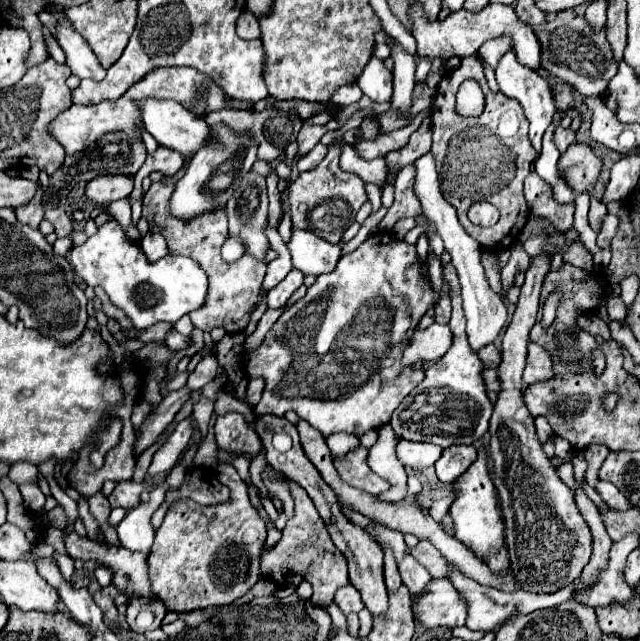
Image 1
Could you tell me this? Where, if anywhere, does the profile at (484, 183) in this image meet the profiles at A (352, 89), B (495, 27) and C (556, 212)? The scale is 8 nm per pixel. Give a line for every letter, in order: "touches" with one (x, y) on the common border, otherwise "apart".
A: apart
B: touches (469, 55)
C: touches (523, 193)

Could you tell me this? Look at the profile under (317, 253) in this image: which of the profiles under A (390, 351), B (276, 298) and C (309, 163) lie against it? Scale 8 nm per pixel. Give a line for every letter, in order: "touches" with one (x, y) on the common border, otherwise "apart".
A: touches (332, 270)
B: touches (299, 270)
C: apart

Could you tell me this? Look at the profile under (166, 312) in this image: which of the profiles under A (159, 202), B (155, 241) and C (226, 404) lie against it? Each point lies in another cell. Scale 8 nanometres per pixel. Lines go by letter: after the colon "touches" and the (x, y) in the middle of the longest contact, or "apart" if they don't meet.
A: touches (202, 269)
B: touches (147, 256)
C: apart

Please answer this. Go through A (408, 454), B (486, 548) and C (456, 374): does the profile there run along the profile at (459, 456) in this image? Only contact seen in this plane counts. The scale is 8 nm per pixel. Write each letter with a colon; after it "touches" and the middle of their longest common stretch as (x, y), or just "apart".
A: touches (438, 458)
B: touches (467, 467)
C: touches (457, 444)

